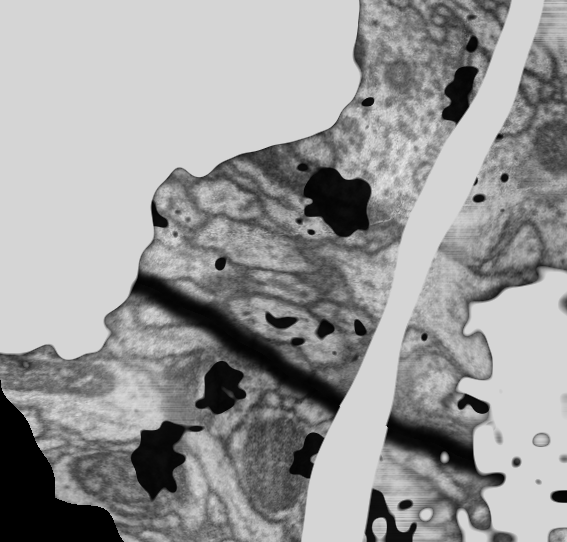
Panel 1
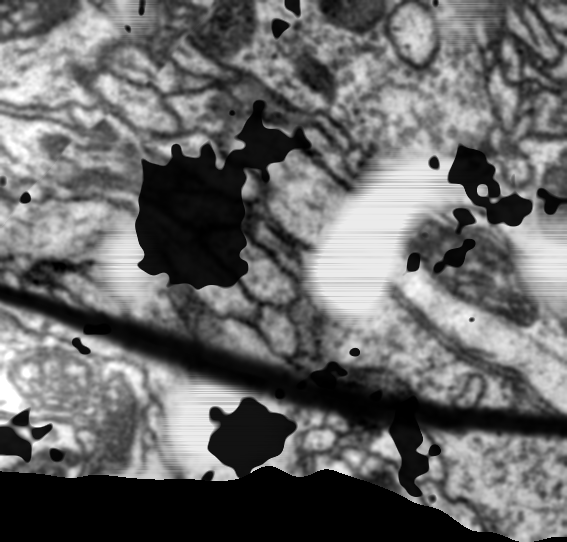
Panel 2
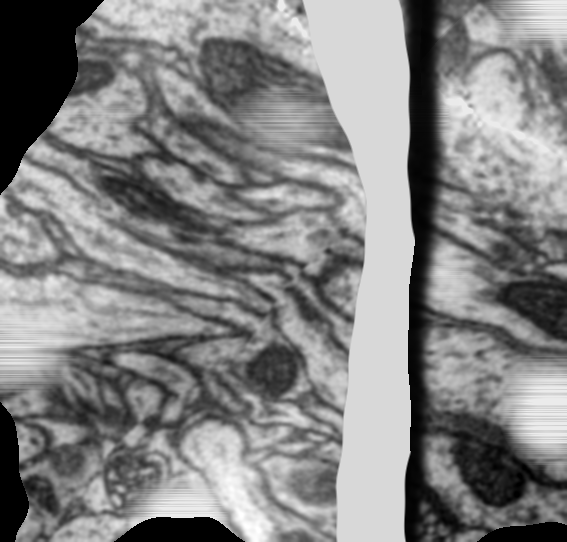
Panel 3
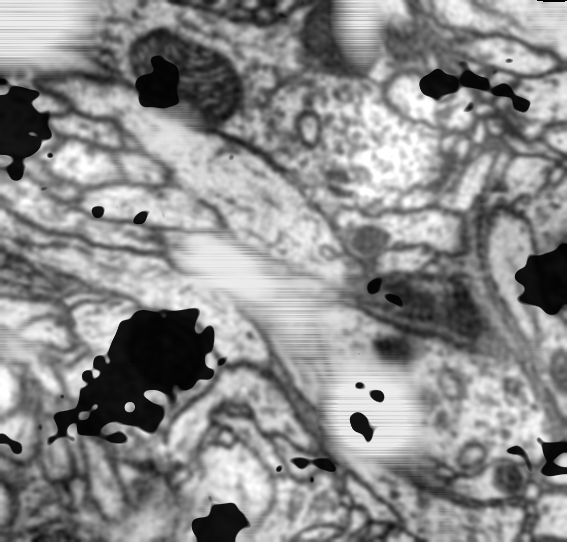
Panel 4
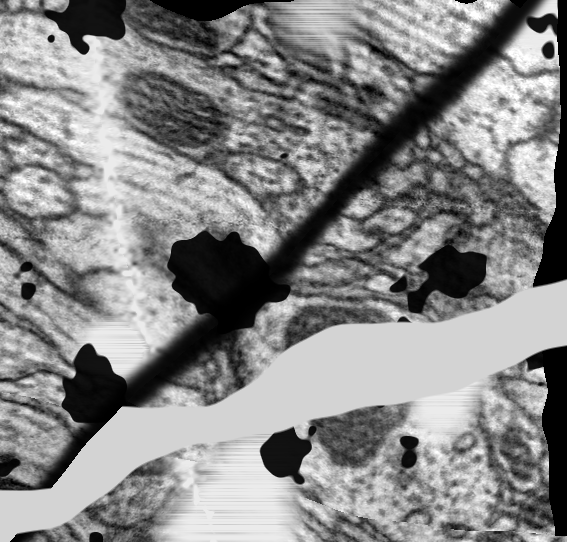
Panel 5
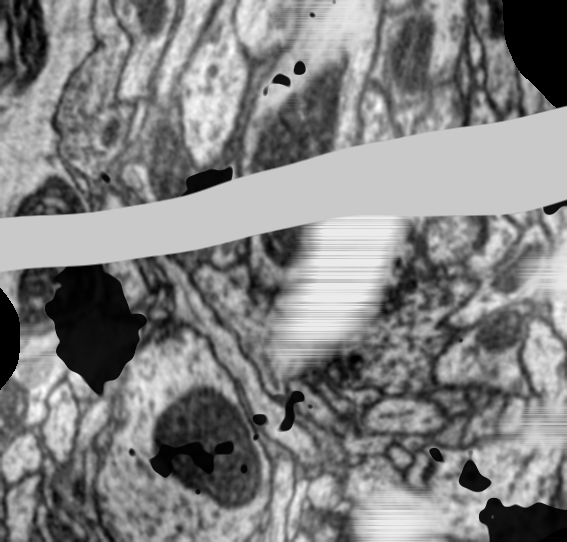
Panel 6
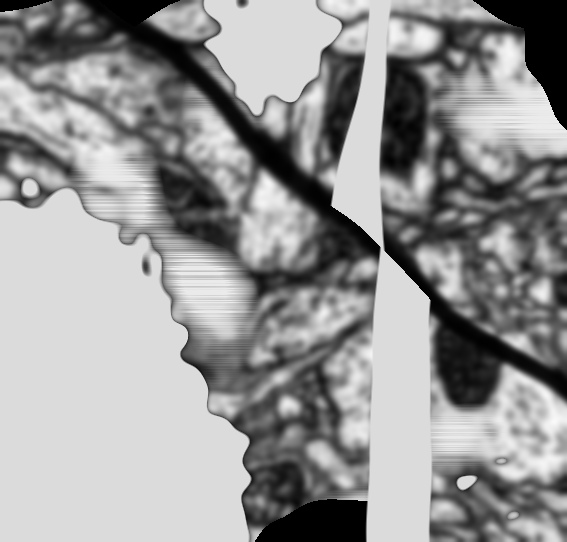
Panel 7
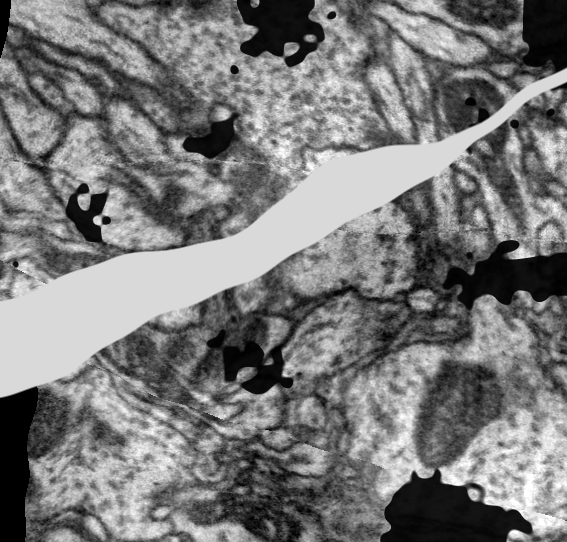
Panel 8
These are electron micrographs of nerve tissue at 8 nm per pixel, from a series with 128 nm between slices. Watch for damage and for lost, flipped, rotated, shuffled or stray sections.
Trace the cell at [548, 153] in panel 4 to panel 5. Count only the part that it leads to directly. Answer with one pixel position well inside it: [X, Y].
[453, 157]

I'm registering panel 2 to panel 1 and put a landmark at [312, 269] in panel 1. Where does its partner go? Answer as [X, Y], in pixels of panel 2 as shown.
[297, 201]

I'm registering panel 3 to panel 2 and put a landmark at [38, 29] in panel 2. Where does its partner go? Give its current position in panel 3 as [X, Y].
[127, 80]

